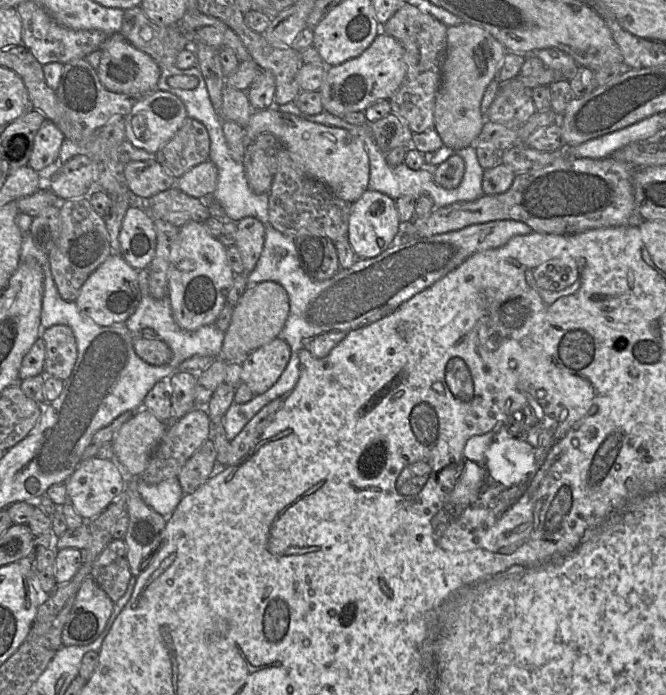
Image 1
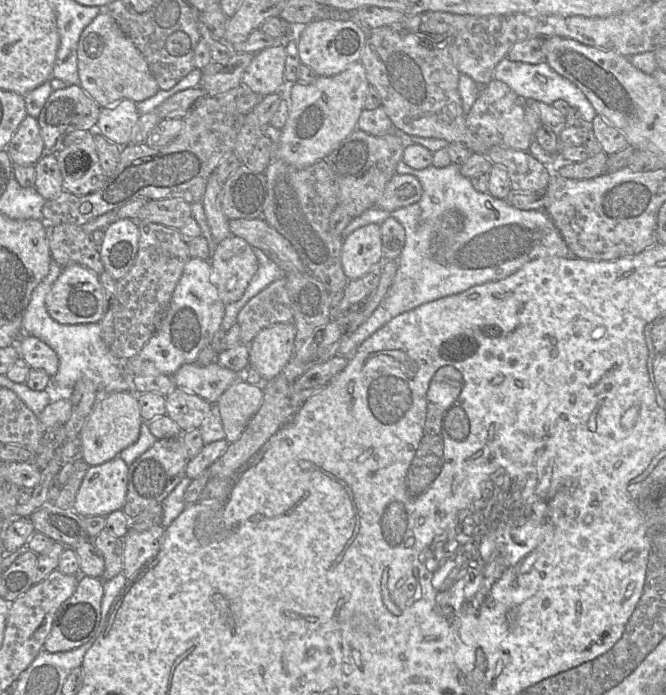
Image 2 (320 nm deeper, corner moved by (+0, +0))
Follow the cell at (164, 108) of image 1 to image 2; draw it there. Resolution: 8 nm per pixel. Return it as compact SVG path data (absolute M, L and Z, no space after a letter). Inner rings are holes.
M124 99L111 107L102 108L94 132L119 146L130 144L134 126L140 118L137 104L131 100Z

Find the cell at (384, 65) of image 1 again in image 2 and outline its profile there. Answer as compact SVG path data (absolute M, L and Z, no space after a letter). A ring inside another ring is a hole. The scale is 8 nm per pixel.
M361 61L334 76L318 76L309 85L294 83L288 118L278 143L273 142L273 157L295 168L305 168L325 159L358 127L370 83Z

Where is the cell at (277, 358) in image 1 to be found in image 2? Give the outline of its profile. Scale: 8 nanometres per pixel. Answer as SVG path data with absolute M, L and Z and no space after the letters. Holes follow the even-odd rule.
M292 322L278 323L261 330L249 344L249 367L270 381L280 375L293 358L296 328Z

